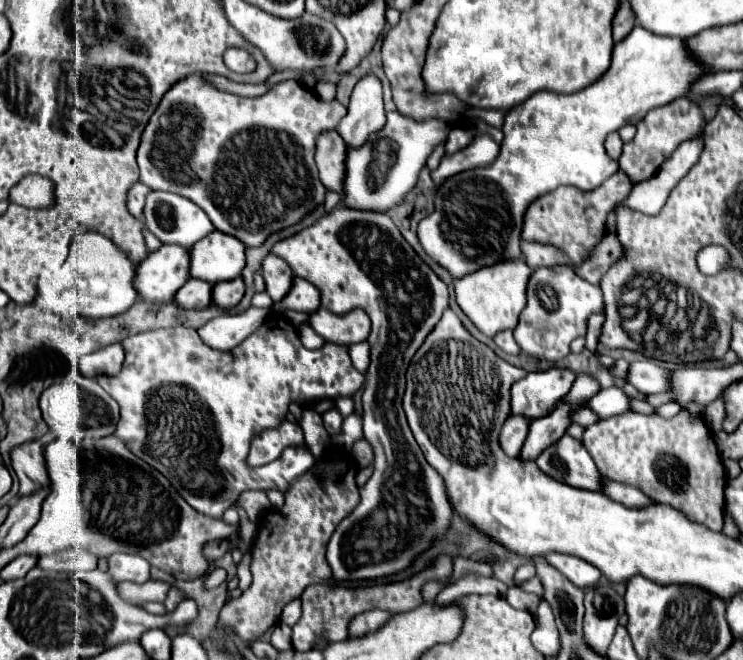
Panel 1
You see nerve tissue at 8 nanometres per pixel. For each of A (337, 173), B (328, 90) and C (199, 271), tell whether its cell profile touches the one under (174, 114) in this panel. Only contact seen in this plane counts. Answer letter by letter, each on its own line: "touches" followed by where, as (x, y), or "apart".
A: touches (315, 161)
B: touches (320, 98)
C: touches (232, 235)

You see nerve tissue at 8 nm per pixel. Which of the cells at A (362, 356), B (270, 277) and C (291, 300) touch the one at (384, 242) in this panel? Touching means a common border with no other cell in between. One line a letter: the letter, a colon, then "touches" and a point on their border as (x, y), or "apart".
A: touches (369, 356)
B: touches (286, 261)
C: touches (314, 285)

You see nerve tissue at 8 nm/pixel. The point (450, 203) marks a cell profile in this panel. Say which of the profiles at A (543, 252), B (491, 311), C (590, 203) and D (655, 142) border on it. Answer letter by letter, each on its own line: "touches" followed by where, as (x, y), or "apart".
A: touches (519, 249)
B: touches (487, 265)
C: touches (555, 189)
D: touches (661, 106)

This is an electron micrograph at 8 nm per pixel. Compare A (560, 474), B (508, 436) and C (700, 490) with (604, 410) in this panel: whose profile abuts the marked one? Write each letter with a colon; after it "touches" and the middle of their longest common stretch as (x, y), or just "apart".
A: apart
B: apart
C: touches (615, 415)

